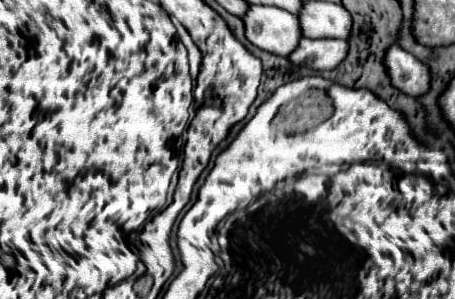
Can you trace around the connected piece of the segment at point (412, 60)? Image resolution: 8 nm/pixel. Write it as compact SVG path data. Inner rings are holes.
M392 46L388 50L388 74L392 74L392 82L396 88L406 90L406 94L422 96L430 90L430 68L410 52L400 46Z

